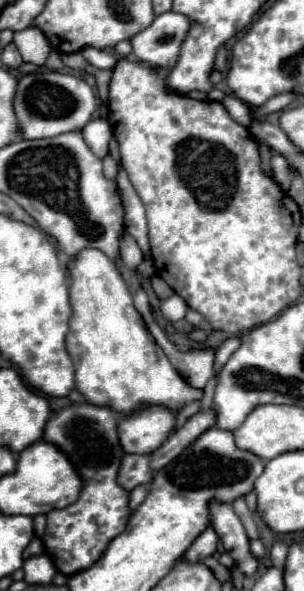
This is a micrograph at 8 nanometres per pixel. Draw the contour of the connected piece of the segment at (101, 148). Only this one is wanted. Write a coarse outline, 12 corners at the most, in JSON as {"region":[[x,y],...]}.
{"region":[[91,120],[83,140],[97,158],[109,154],[111,126],[107,120]]}

